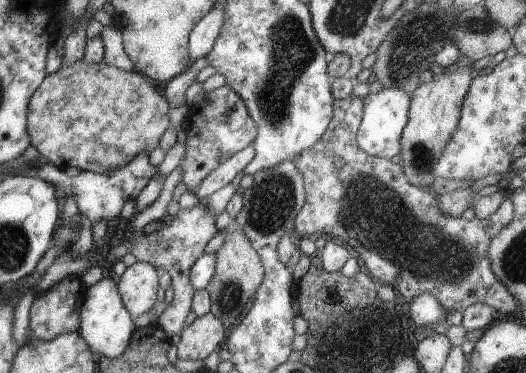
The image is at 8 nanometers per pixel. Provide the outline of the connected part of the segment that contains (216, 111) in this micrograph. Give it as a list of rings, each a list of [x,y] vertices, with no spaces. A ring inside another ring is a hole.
[[[225,84],[221,88],[205,92],[200,102],[189,106],[188,114],[182,120],[181,130],[186,138],[184,138],[184,144],[180,146],[186,150],[177,168],[182,173],[180,181],[184,183],[188,192],[192,192],[204,176],[222,160],[226,160],[248,144],[252,144],[256,135],[256,124],[249,116],[238,94]]]

